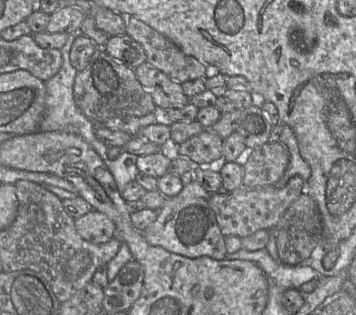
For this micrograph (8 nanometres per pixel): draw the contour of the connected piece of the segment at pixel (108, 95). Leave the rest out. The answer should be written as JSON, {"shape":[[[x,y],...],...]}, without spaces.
{"shape":[[[98,50],[88,65],[77,72],[73,85],[73,95],[81,112],[96,125],[102,125],[114,117],[143,117],[157,111],[152,96],[141,85],[134,69],[115,60],[104,50]]]}

